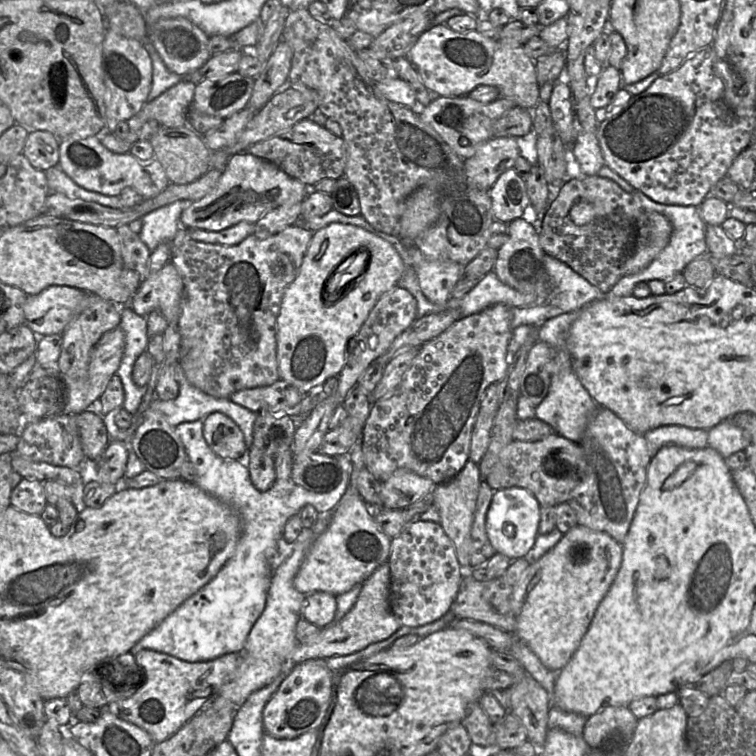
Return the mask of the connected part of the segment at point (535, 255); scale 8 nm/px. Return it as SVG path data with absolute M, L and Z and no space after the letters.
M520 217L509 224L509 238L499 249L494 272L501 282L521 292L536 296L536 303L544 304L552 292L550 279L544 265L545 252L539 243L538 229Z

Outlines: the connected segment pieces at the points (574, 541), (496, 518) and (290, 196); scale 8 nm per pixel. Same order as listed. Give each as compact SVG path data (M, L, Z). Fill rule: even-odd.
M577 525L539 560L530 563L522 574L512 594L517 622L515 636L531 649L547 669L559 672L578 649L600 602L618 573L622 555L622 545L610 535Z
M510 487L494 491L486 515L486 533L496 553L512 561L525 558L538 536L541 506L528 490Z
M248 153L230 156L215 187L203 198L191 202L180 216L180 226L221 231L239 222L255 224L264 214L283 205L303 202L310 187L290 177L274 163Z

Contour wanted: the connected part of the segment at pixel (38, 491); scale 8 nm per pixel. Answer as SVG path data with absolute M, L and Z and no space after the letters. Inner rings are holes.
M23 478L18 486L12 489L10 504L27 514L41 515L48 504L43 483Z

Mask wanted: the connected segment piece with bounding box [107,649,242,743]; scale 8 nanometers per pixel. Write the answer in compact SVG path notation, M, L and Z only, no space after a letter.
M143 649L135 655L143 684L130 697L108 704L117 717L144 729L155 743L174 735L204 709L219 690L233 678L242 660L242 651L208 661L187 662L169 654Z

